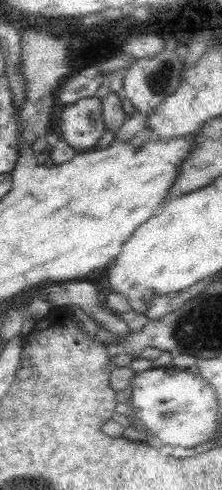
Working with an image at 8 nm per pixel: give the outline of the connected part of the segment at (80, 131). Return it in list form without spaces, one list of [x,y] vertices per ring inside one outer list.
[[[84,98],[61,111],[61,133],[77,152],[97,145],[105,131],[101,99]]]

